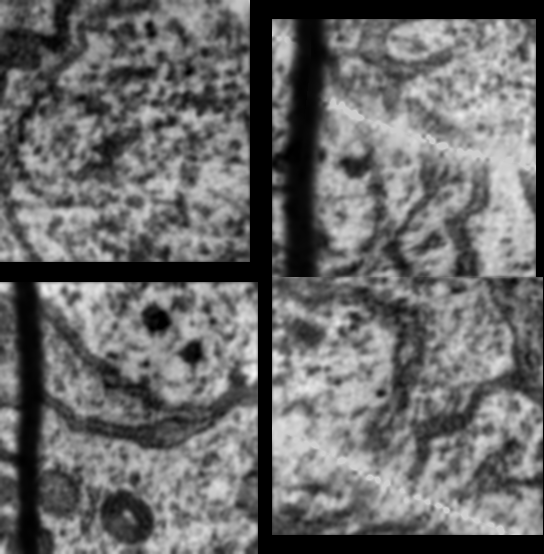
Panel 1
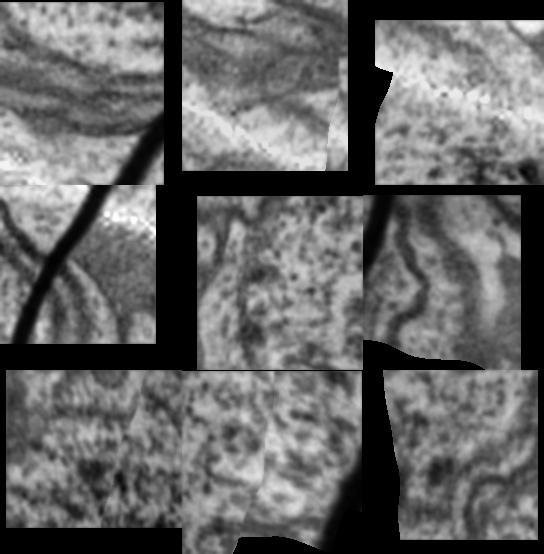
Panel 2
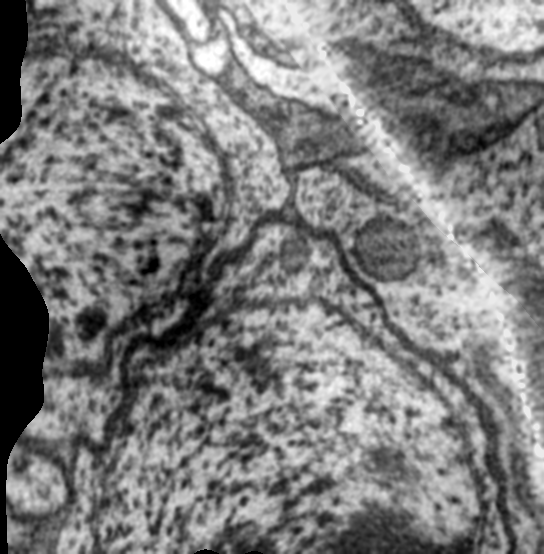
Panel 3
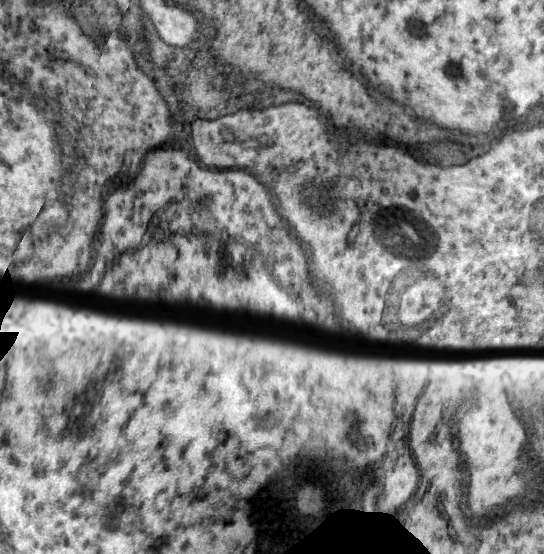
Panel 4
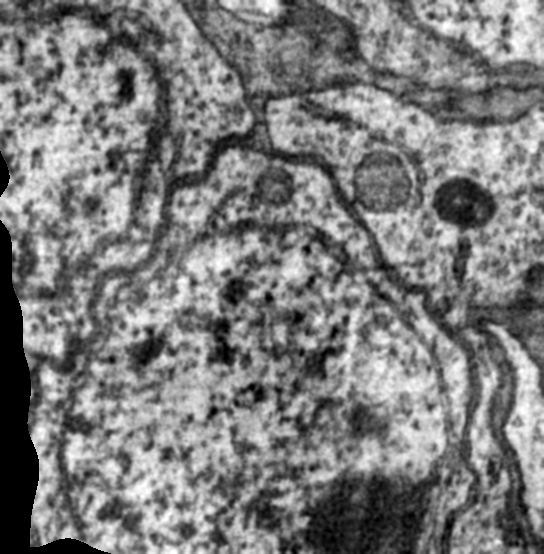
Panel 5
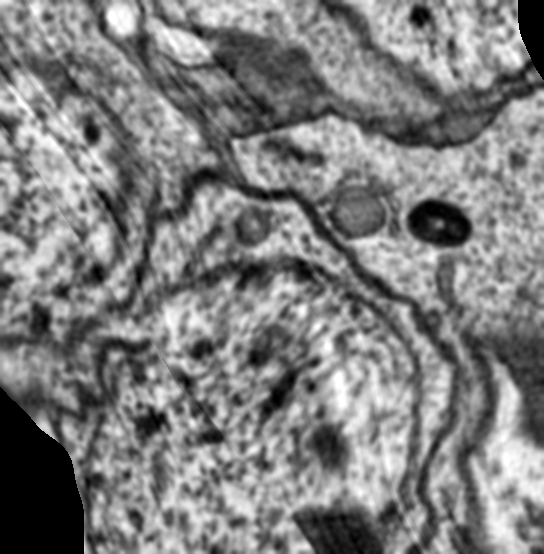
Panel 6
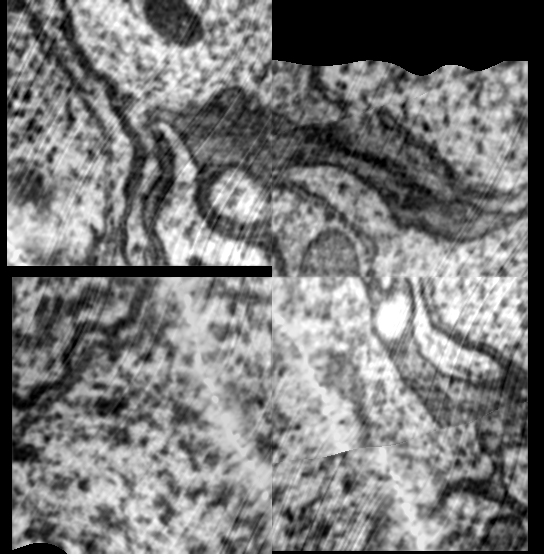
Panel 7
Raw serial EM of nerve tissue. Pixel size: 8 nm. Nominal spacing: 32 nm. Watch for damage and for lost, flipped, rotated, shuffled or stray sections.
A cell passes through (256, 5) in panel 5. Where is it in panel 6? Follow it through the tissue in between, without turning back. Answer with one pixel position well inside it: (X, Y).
(183, 47)

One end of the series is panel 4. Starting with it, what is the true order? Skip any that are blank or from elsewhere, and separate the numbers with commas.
4, 1, 6, 5, 7, 2, 3

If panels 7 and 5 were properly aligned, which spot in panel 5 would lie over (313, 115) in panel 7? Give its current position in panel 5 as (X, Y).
(378, 14)

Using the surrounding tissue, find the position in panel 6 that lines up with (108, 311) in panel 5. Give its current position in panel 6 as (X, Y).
(115, 381)

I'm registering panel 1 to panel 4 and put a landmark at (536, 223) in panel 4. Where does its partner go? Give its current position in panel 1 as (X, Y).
(248, 498)

